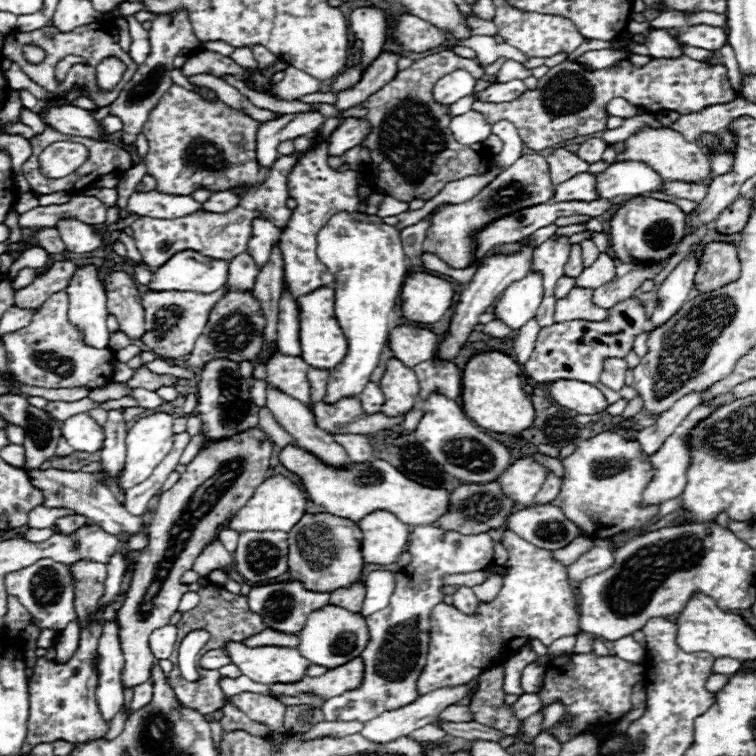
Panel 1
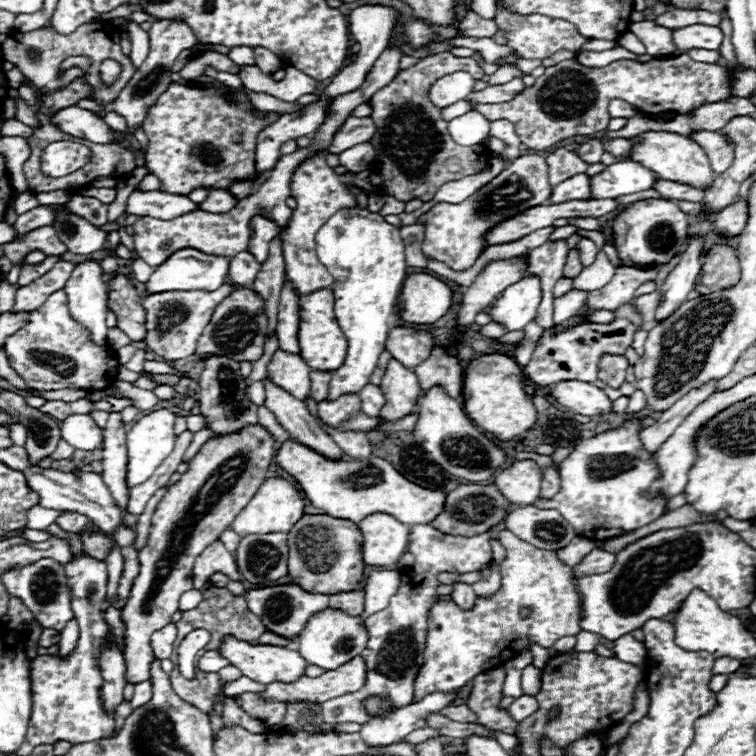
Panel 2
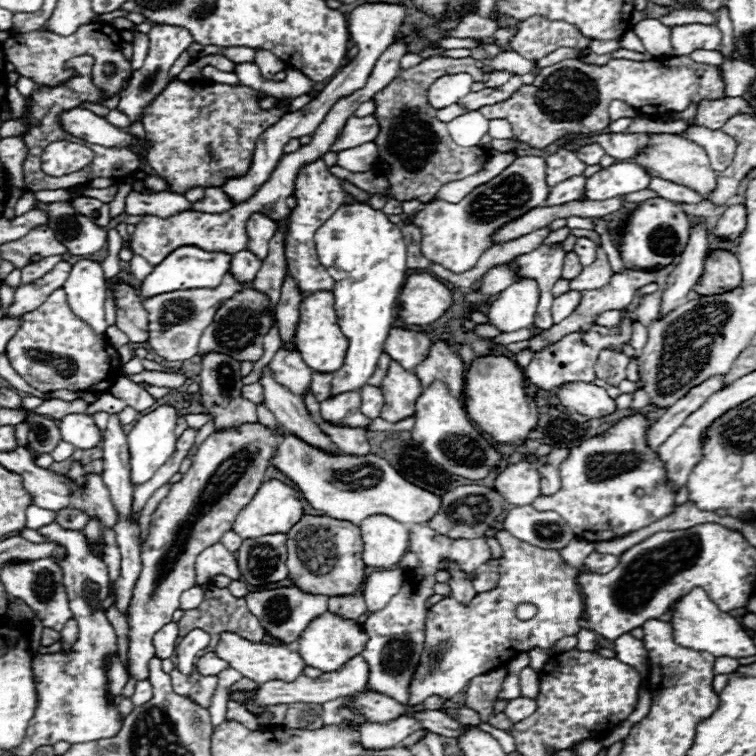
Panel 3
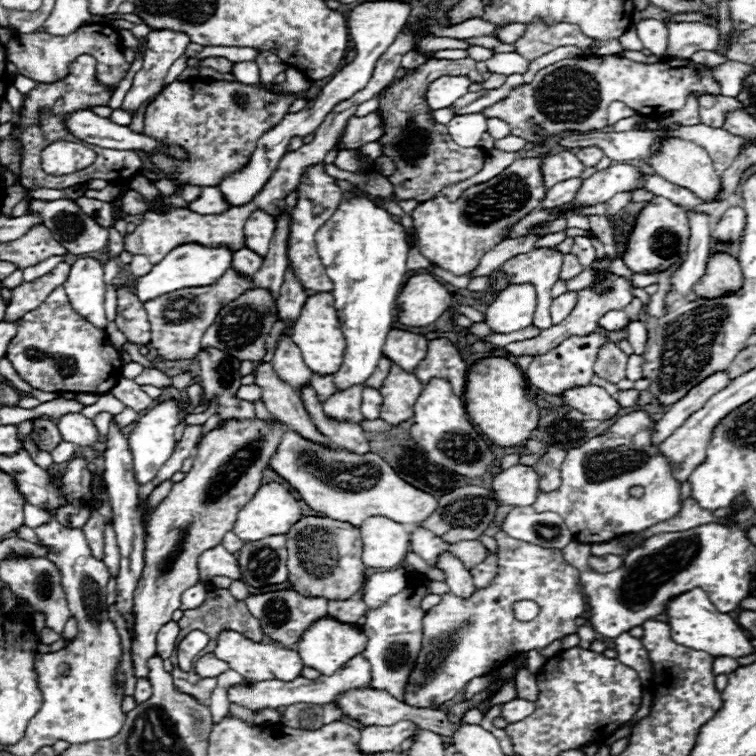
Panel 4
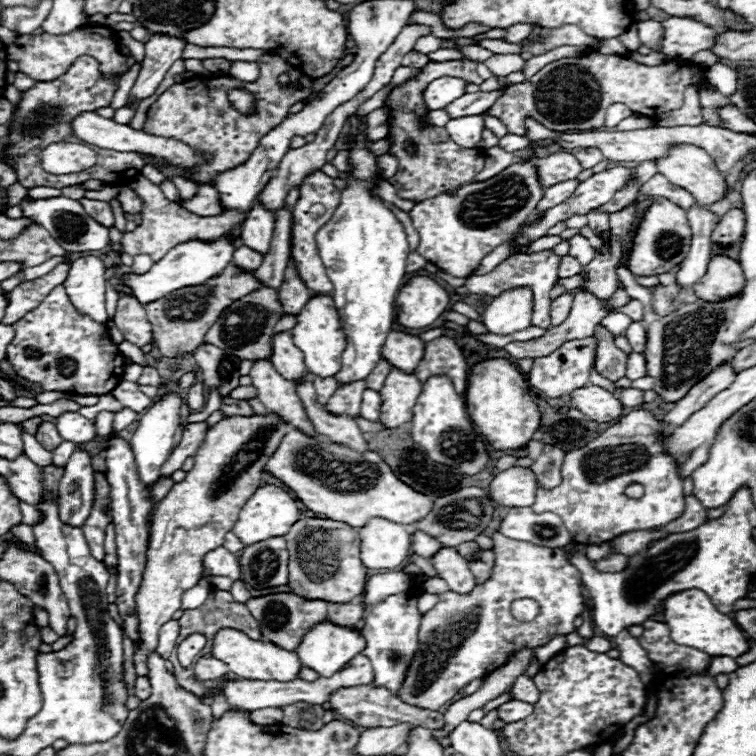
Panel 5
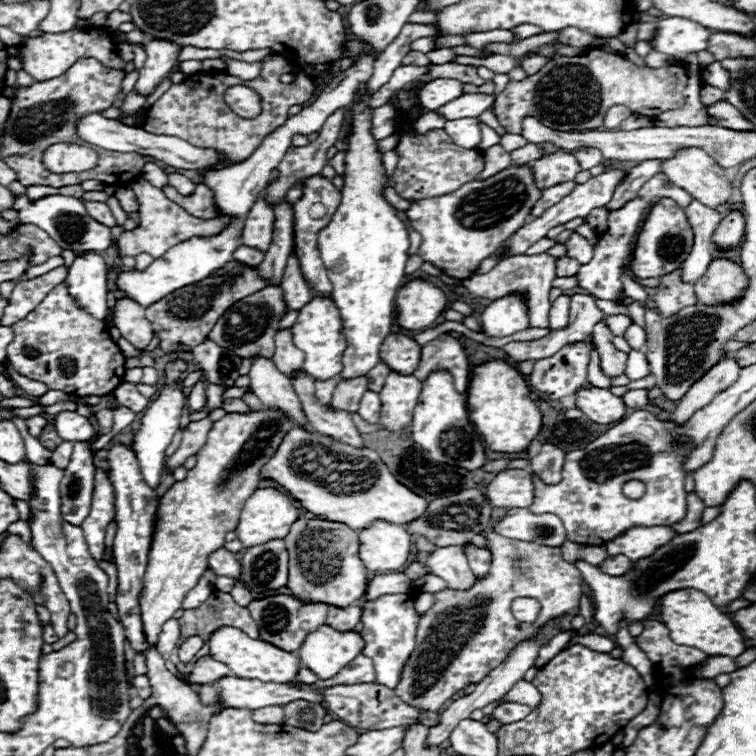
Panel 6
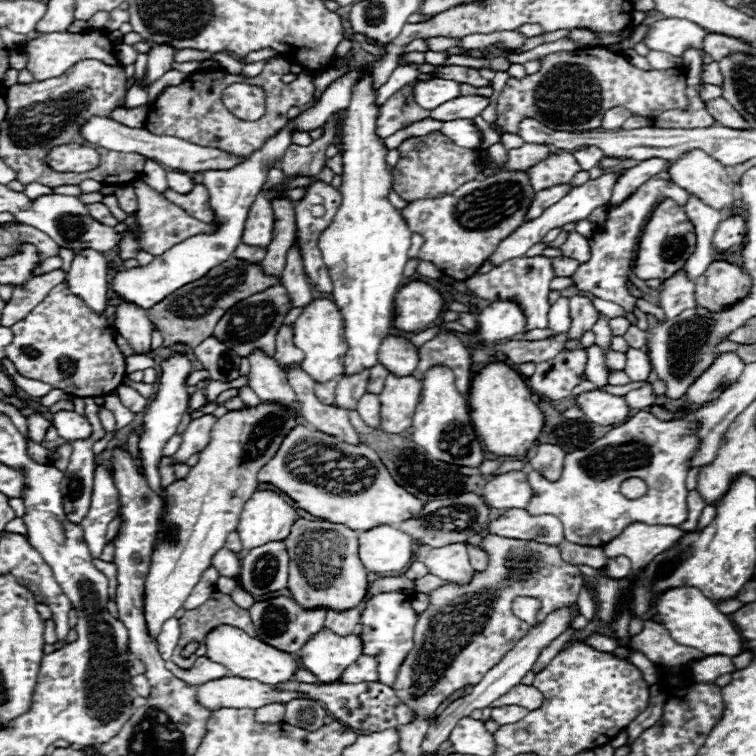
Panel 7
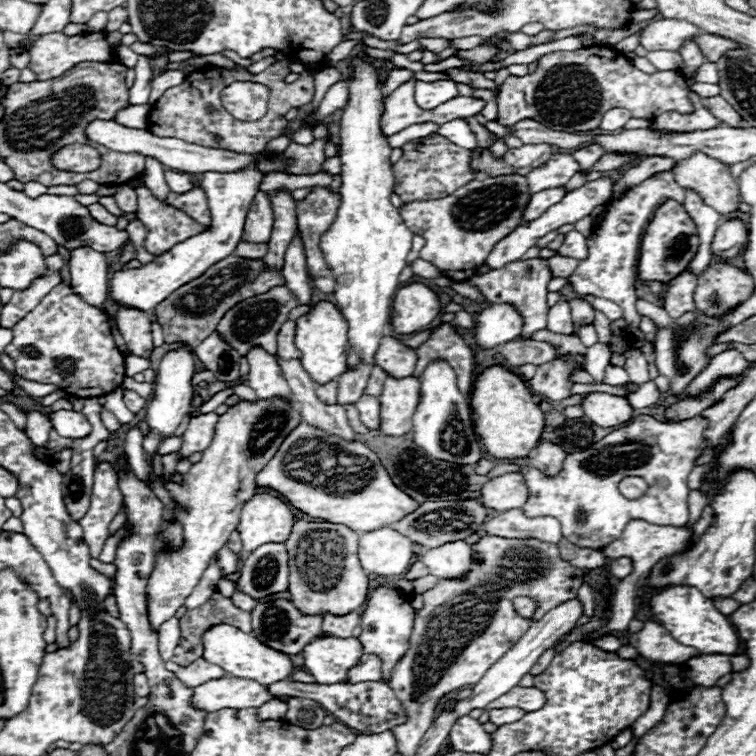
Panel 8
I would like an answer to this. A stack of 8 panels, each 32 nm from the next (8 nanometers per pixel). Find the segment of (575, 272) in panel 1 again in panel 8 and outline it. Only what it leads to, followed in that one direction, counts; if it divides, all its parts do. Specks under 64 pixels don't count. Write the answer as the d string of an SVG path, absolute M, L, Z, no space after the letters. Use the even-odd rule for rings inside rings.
M552 256L548 260L548 264L552 268L554 278L568 278L576 270L578 260L572 260L572 258L566 258L566 256Z

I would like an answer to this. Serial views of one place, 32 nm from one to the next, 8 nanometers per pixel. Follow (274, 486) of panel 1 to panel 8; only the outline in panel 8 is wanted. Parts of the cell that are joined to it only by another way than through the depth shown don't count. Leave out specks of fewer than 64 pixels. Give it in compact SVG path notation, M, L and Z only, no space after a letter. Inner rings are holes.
M256 494L242 508L238 532L244 552L252 552L268 542L286 542L294 526L294 514L282 498Z

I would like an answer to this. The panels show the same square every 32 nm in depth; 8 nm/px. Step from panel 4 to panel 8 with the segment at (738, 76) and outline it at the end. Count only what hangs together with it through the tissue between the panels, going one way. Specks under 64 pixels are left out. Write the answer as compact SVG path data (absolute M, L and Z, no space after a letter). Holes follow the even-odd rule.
M704 62L704 64L696 70L696 82L710 82L710 84L716 84L716 82L718 82L716 64Z

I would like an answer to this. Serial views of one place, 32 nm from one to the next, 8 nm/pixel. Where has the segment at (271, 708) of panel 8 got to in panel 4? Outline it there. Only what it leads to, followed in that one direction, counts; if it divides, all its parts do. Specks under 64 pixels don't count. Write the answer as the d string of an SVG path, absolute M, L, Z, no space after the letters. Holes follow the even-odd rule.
M260 710L260 712L254 712L254 722L264 726L264 724L276 724L280 720L280 714L276 710Z

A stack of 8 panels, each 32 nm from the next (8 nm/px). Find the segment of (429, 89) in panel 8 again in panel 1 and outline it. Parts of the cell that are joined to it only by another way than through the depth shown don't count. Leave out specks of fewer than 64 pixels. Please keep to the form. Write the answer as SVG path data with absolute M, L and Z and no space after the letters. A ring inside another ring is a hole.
M456 70L434 84L434 100L438 104L454 104L456 100L472 94L474 84L476 78L472 74L468 74L466 70Z

